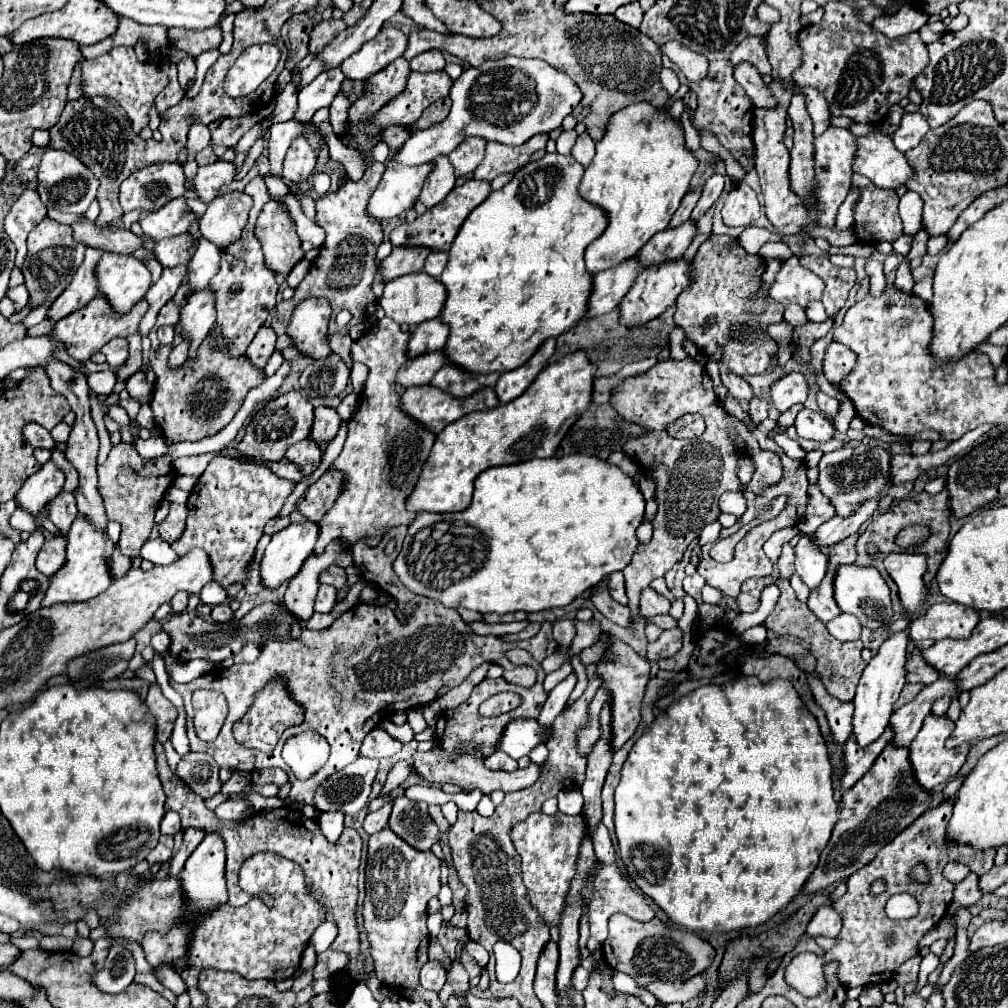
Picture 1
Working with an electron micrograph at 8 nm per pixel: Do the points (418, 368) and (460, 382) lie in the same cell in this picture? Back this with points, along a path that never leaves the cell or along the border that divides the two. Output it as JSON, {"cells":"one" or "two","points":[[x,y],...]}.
{"cells":"two","points":[[430,384],[432,378],[435,376],[435,373],[437,373],[439,369],[442,369],[444,367],[445,361]]}

